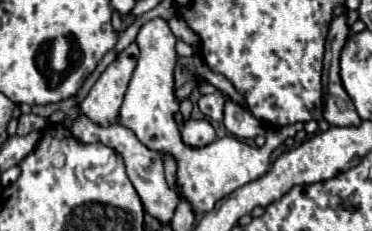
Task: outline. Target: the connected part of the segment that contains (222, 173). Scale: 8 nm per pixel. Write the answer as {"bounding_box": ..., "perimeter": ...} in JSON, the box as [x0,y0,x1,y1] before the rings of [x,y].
{"bounding_box":[119,18,304,214],"perimeter":[[[163,18],[149,20],[137,36],[137,46],[141,56],[133,70],[129,88],[125,92],[119,124],[133,130],[141,144],[159,154],[169,154],[177,164],[177,192],[191,204],[193,214],[205,214],[213,210],[215,202],[229,196],[233,190],[261,178],[269,170],[269,154],[273,148],[282,145],[289,137],[304,129],[304,123],[298,122],[284,127],[274,127],[267,131],[263,148],[253,148],[235,136],[223,136],[203,148],[191,148],[181,140],[179,126],[175,122],[175,114],[179,112],[179,100],[175,96],[173,72],[177,64],[175,54],[175,36],[169,24]]]}

